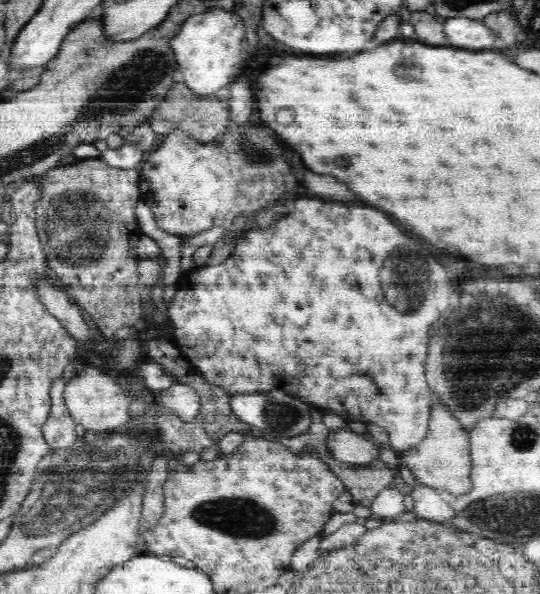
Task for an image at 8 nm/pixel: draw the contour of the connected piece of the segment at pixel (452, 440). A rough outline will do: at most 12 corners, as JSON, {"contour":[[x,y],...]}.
{"contour":[[443,402],[427,436],[400,452],[417,483],[462,497],[472,488],[465,431]]}

